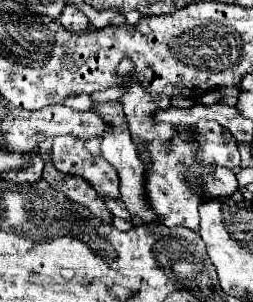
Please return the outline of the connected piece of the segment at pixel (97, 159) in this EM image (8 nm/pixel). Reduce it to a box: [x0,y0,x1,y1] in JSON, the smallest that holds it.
[53,135,121,200]

